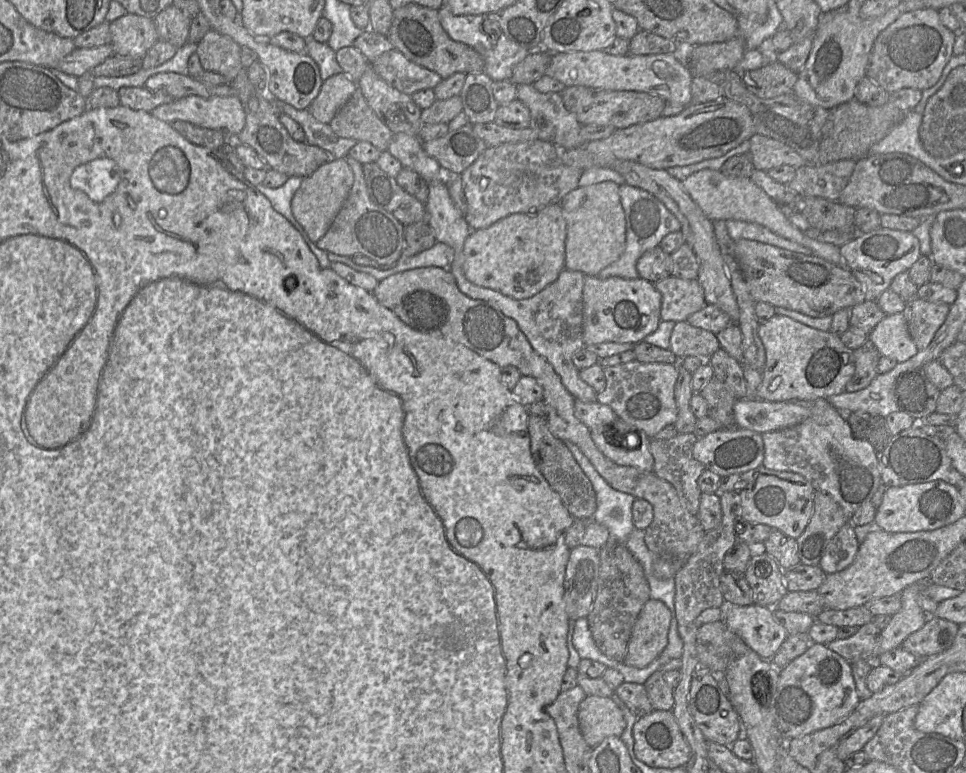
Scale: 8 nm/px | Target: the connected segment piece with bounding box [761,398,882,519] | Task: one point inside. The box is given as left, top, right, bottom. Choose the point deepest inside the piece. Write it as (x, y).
(822, 448)

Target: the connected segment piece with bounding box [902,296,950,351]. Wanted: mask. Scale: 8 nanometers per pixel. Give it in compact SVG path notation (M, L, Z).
M917 296L906 303L902 313L918 351L927 348L931 343L945 321L949 307L946 303L929 302Z

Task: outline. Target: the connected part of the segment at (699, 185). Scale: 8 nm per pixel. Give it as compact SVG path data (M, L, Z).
M703 169L693 173L681 182L690 197L711 221L741 220L762 225L783 238L811 249L812 255L830 263L844 266L838 246L806 236L804 232L791 224L788 217L779 209L777 202L771 199L750 178L728 177L719 170Z

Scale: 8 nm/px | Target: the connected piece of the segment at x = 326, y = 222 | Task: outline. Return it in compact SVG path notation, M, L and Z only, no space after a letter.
M332 158L305 177L291 201L291 210L310 240L318 242L328 231L353 185L353 171L344 158Z

